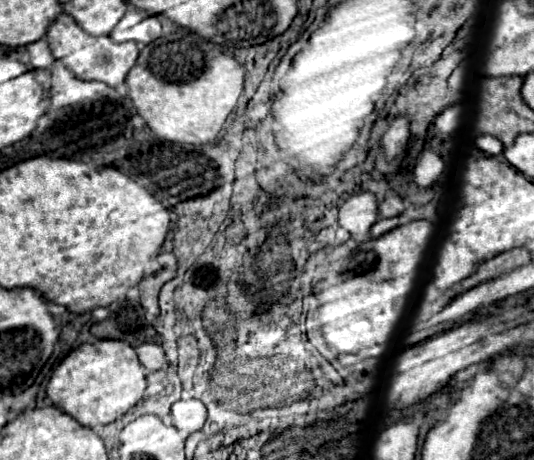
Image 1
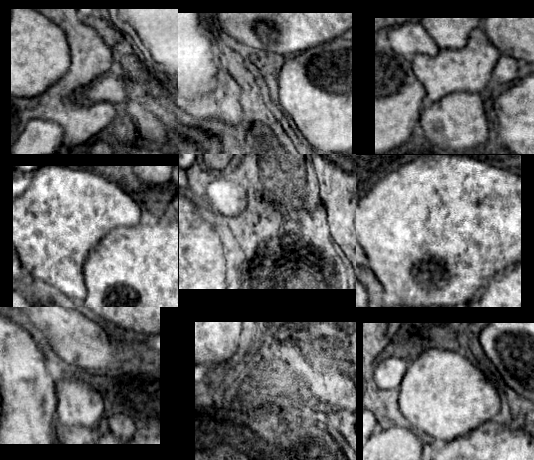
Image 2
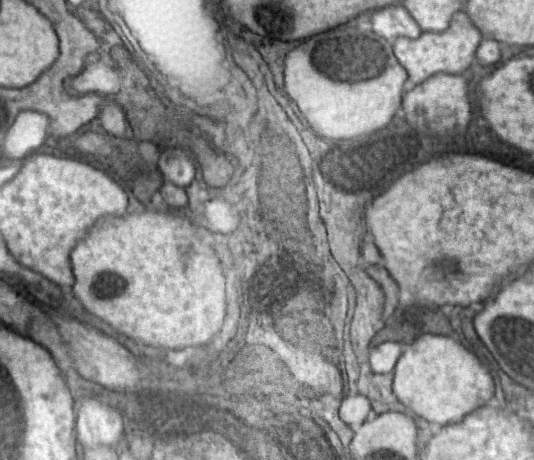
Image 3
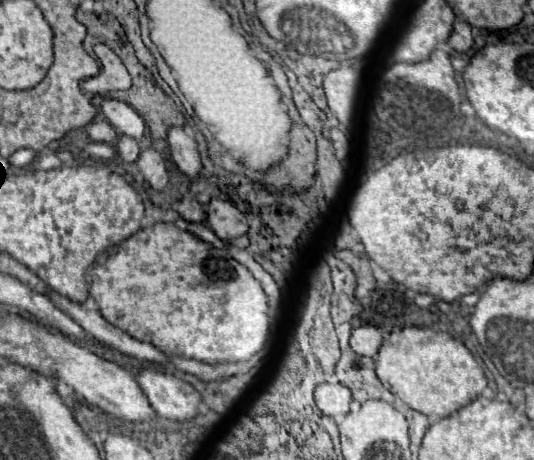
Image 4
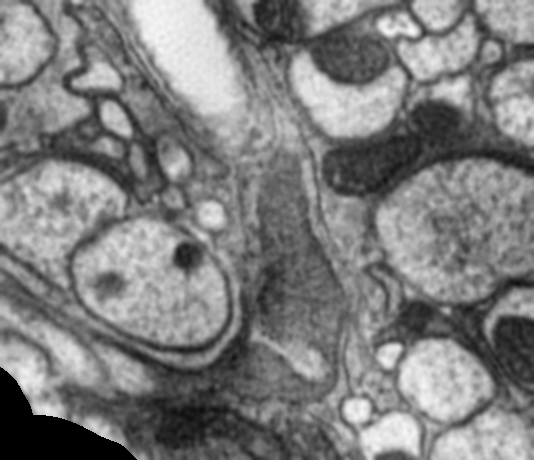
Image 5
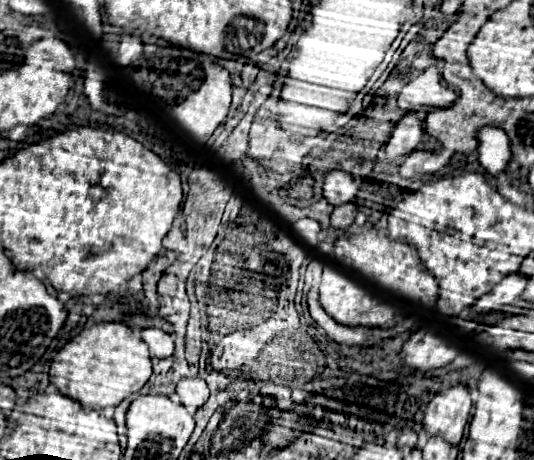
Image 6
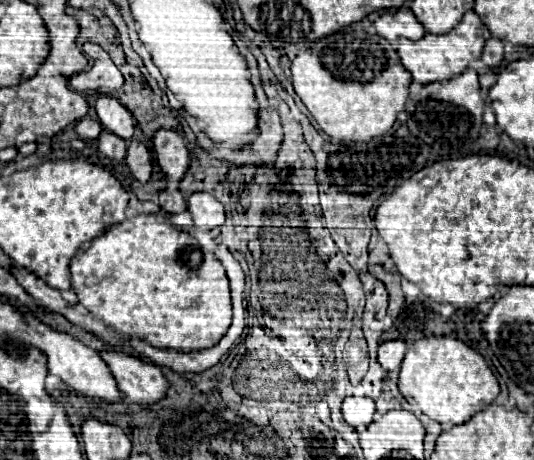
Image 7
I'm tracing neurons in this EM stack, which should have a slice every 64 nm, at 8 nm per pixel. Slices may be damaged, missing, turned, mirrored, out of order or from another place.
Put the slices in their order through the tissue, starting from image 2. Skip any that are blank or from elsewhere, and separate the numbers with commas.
2, 3, 6, 5, 7, 4, 1

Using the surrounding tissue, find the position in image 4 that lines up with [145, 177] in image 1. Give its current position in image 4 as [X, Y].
[373, 161]

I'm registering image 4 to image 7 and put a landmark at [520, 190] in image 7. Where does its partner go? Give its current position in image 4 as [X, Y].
[503, 182]

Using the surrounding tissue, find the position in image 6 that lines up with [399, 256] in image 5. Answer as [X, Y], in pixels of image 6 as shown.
[146, 241]

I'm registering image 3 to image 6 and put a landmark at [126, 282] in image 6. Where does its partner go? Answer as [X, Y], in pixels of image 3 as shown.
[416, 293]

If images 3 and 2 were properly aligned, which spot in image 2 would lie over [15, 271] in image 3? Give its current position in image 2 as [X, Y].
[28, 283]

